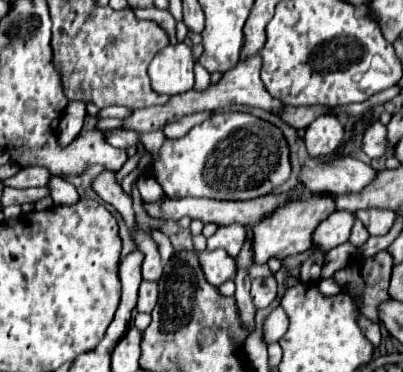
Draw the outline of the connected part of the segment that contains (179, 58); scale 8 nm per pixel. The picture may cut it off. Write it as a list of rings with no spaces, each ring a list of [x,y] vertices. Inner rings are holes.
[[[185,43],[169,45],[149,65],[149,79],[155,93],[177,95],[193,89],[193,55]]]

